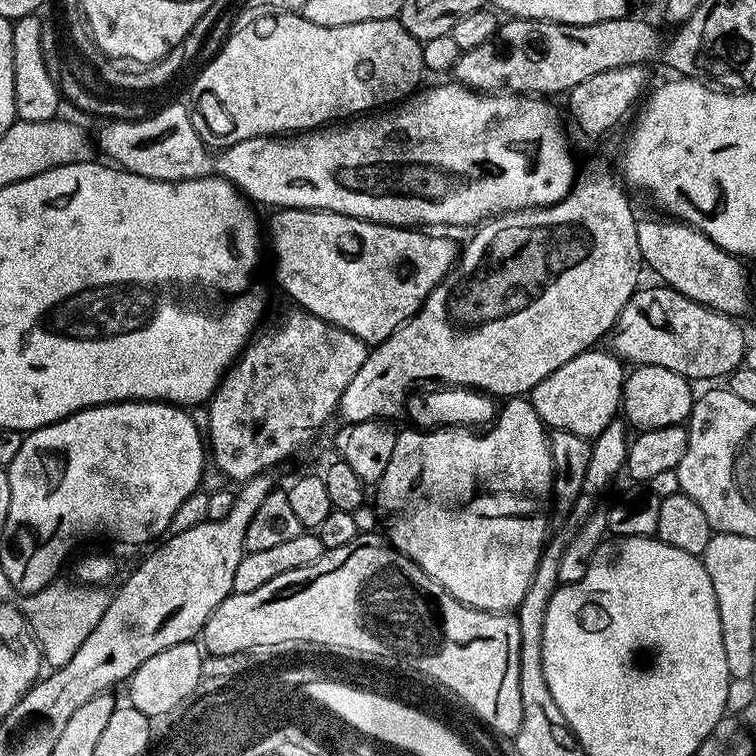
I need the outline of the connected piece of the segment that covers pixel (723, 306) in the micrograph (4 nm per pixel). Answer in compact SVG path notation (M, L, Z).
M641 219L637 223L641 261L647 267L649 264L664 279L661 281L678 294L726 316L740 318L748 308L748 272L740 265L743 263L698 229L681 220L660 219L664 220Z

